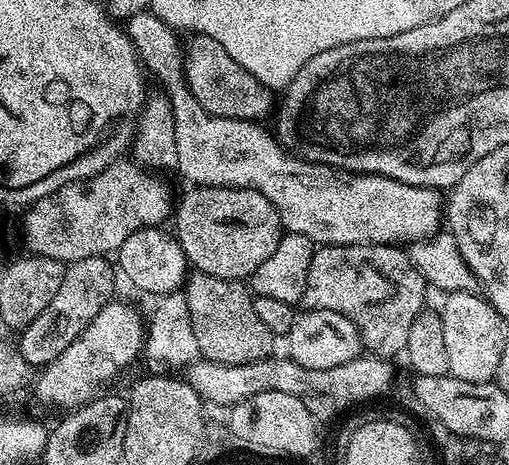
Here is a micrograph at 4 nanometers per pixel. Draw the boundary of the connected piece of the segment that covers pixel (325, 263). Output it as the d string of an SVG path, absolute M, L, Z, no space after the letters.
M327 245L318 248L313 255L313 263L311 271L307 277L307 287L305 288L305 296L303 298L303 305L306 310L318 309L319 311L335 311L339 315L343 315L351 321L361 333L361 339L364 348L370 354L376 355L379 358L393 359L398 355L404 354L407 347L407 337L411 335L411 325L415 323L415 319L426 308L425 305L425 289L427 290L427 282L421 276L416 267L409 262L409 254L404 248L395 245Z

